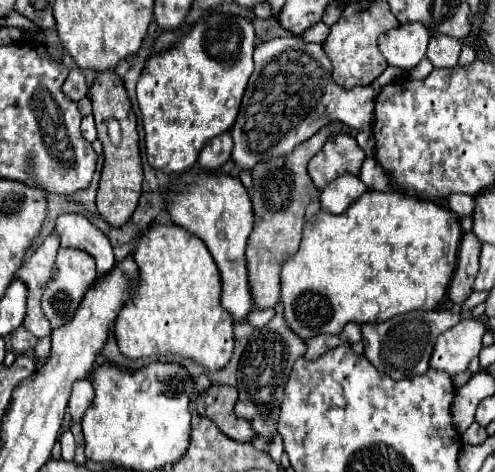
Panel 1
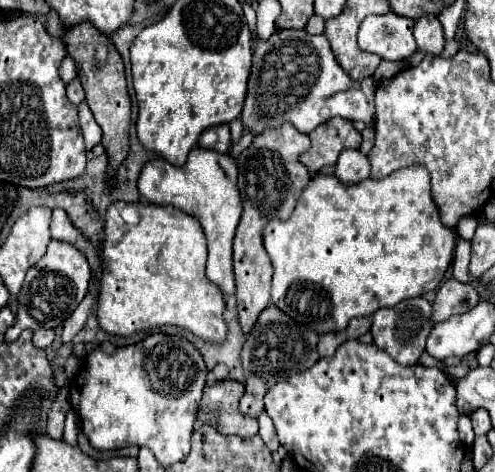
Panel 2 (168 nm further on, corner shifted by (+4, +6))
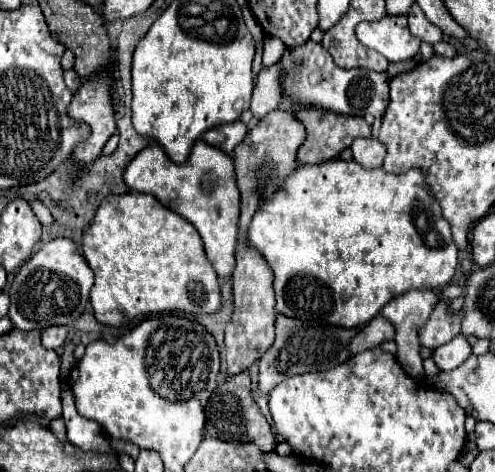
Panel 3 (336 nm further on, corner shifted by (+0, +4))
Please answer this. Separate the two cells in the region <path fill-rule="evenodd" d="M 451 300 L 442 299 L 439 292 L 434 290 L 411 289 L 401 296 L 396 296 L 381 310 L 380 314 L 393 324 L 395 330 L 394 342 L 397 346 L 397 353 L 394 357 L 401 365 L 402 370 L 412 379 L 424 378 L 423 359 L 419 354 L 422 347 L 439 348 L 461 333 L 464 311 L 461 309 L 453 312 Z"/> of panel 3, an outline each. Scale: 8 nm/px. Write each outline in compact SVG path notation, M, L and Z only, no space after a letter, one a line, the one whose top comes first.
M411 289L401 296L396 296L381 310L380 314L393 324L395 330L394 342L397 346L397 353L394 357L401 365L402 370L412 379L421 380L424 378L423 359L419 354L422 349L422 344L419 341L419 329L428 322L431 311L440 299L439 292L434 290Z
M441 298L431 311L428 322L420 327L419 341L422 347L429 349L439 348L442 344L446 344L455 336L460 335L464 311L461 309L458 312L453 312L451 310L451 300Z

